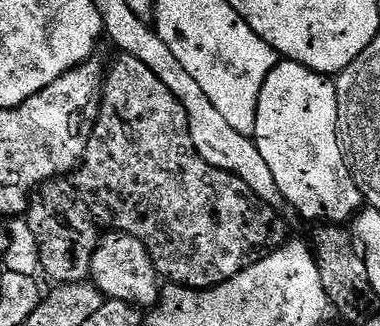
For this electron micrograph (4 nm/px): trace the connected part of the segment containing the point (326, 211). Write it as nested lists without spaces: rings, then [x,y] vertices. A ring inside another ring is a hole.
[[[288,60],[278,61],[277,67],[270,72],[267,80],[263,84],[263,92],[259,92],[259,108],[255,116],[255,132],[252,139],[259,148],[259,153],[263,156],[263,160],[267,164],[267,168],[271,168],[271,176],[275,176],[275,184],[279,184],[279,192],[285,197],[286,203],[297,214],[302,214],[307,221],[312,224],[345,224],[350,221],[362,209],[363,199],[359,188],[355,184],[355,180],[351,176],[351,172],[345,163],[345,152],[341,149],[339,140],[337,139],[337,121],[339,120],[339,108],[337,107],[337,87],[324,74],[315,74],[303,64],[298,62],[290,62]]]

